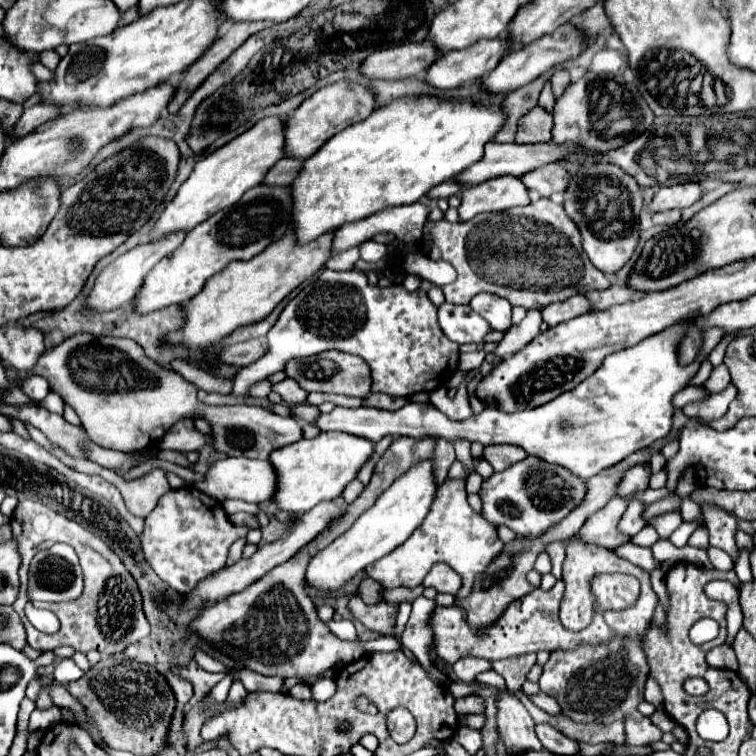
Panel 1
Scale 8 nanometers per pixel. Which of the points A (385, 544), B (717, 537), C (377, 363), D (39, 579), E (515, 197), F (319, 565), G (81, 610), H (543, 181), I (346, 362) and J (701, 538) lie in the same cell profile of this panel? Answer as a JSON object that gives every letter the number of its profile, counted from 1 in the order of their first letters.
{"A":1,"B":2,"C":3,"D":4,"E":5,"F":1,"G":6,"H":7,"I":8,"J":9}

